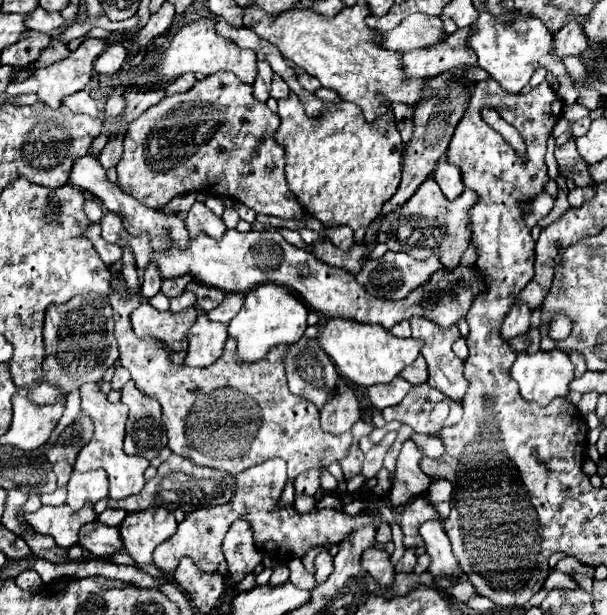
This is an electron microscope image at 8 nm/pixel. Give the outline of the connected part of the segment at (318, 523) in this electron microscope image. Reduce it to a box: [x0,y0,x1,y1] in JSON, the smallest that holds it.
[154,459,372,573]

